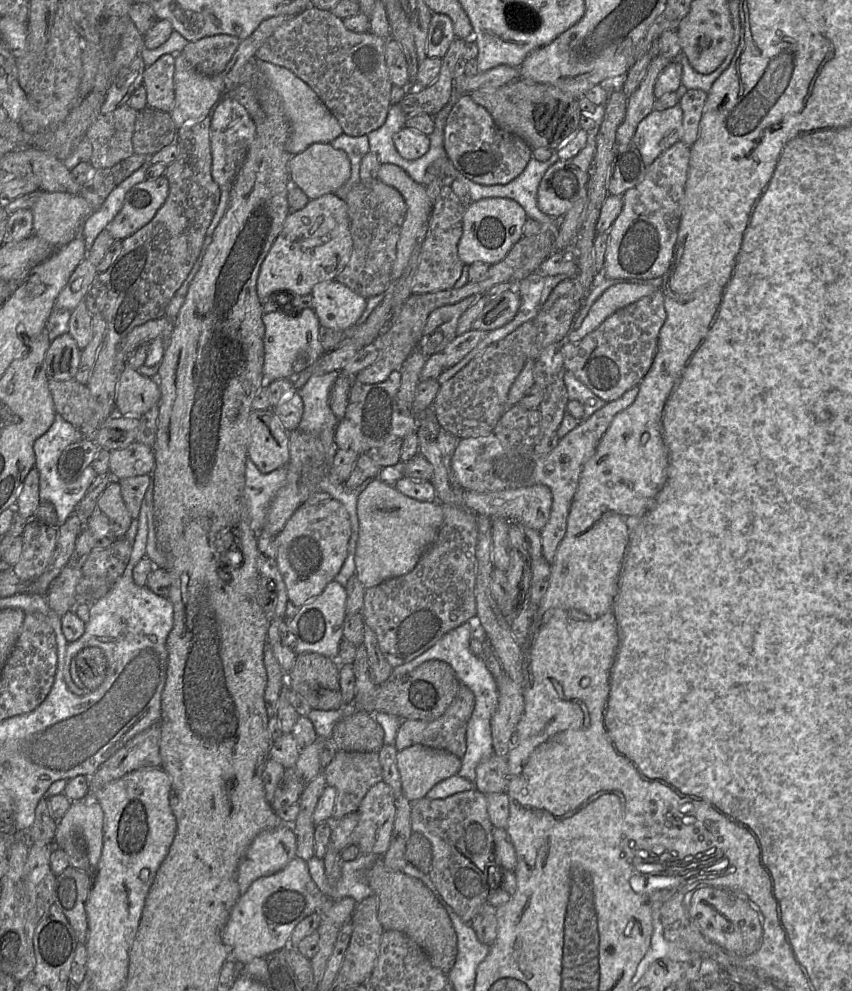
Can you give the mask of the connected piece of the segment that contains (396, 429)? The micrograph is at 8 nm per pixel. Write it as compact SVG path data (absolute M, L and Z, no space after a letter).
M400 370L393 371L385 381L376 384L352 381L345 415L335 429L338 449L353 450L358 455L366 454L382 468L400 462L402 442L408 434L416 431L418 422L412 410L402 410L398 406L400 384Z

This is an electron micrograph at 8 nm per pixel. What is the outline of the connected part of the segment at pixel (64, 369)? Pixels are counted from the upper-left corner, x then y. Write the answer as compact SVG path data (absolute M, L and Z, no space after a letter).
M69 332L51 341L44 359L48 378L58 381L74 379L79 368L81 352Z

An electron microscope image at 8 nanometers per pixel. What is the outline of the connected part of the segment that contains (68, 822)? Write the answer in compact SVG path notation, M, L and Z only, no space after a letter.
M85 798L84 800L72 802L70 808L65 813L65 815L61 818L61 820L57 823L56 832L55 832L55 840L54 840L54 846L55 847L64 847L65 839L69 837L69 834L73 833L82 833L83 837L85 838L86 844L87 844L87 851L88 851L88 858L89 863L91 865L92 871L91 876L93 873L93 870L96 868L100 857L102 853L103 848L103 818L104 813L101 805L98 803L98 801L95 798Z

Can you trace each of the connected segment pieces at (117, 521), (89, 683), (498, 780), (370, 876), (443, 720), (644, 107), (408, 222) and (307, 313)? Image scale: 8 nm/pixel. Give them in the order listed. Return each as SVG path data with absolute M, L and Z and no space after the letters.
M113 479L102 492L97 501L97 512L108 518L116 539L124 537L132 518L123 501L119 480Z
M88 647L80 651L76 658L77 672L89 691L97 689L106 677L107 662L102 650Z
M493 754L476 768L476 789L484 795L506 792L508 771L507 757Z
M381 857L364 874L364 880L378 897L378 919L384 930L405 933L425 951L434 967L448 973L457 956L457 935L435 894L421 880L386 867Z
M460 683L454 701L438 719L434 721L402 720L397 731L394 746L398 751L401 751L413 745L423 745L432 749L447 751L460 759L463 758L467 749L467 724L474 710L474 705L475 696L473 692L467 686Z
M658 54L651 60L637 90L627 98L626 113L616 132L616 145L632 141L638 124L654 110L654 86L661 72L671 61Z
M381 164L377 173L377 179L398 190L407 205L405 220L397 243L396 259L391 272L391 280L397 281L404 272L415 248L422 244L425 239L433 202L429 199L425 186L415 182L406 171L399 166L394 164Z
M313 309L268 312L263 314L262 321L265 326L263 375L266 381L292 379L323 354L319 341L320 322Z

